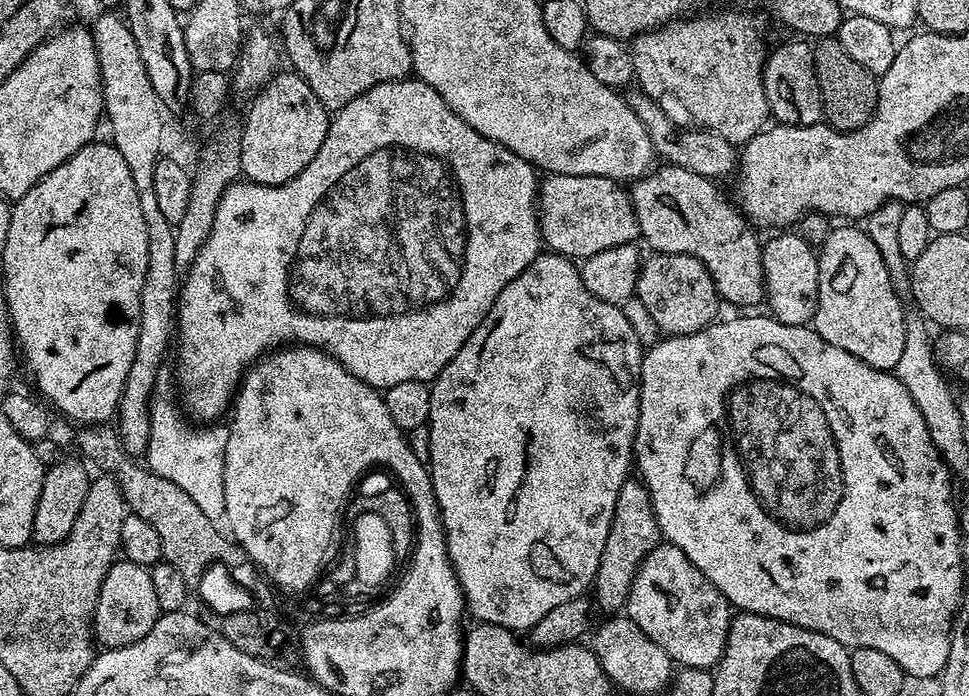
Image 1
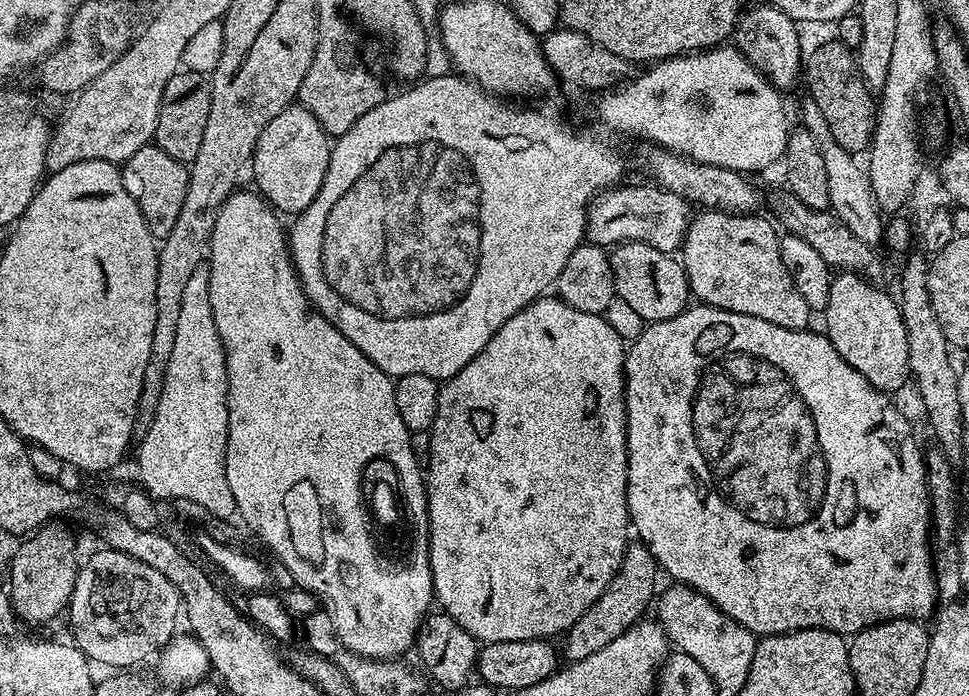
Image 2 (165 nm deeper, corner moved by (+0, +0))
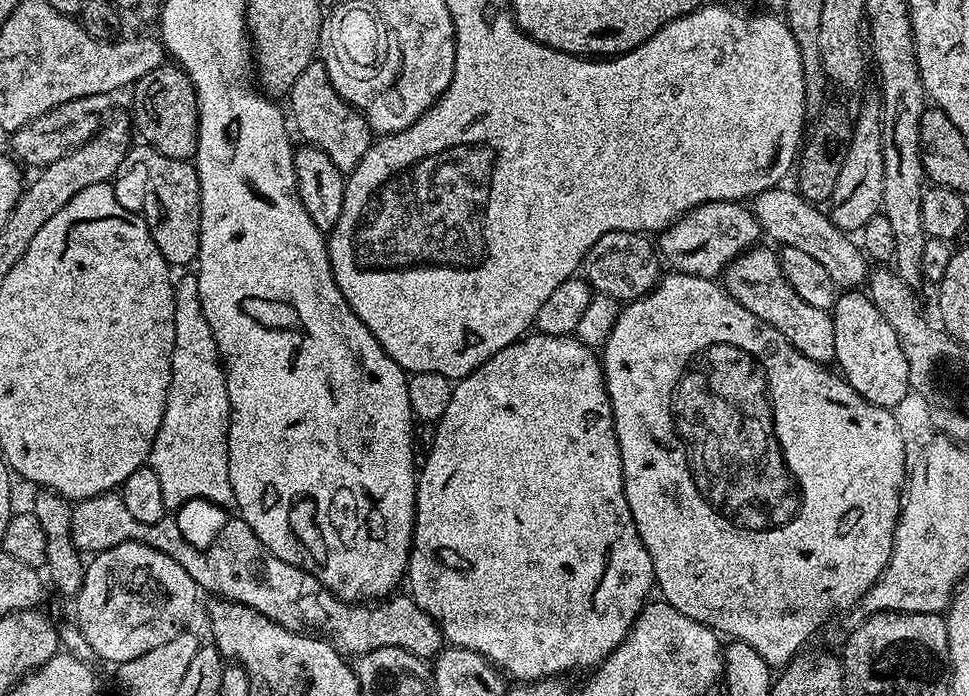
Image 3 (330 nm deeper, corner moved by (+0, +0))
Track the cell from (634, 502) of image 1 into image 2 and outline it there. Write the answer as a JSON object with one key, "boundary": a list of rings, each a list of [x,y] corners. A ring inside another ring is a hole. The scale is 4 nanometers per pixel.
{"boundary":[[[639,542],[629,543],[610,586],[606,586],[606,590],[597,598],[594,606],[590,606],[590,610],[586,610],[586,614],[582,614],[582,618],[578,618],[578,622],[574,622],[574,626],[568,628],[563,637],[563,640],[565,639],[564,648],[562,644],[563,659],[571,662],[590,658],[590,654],[598,654],[602,646],[614,642],[618,634],[630,630],[630,626],[637,624],[647,613],[644,611],[651,604],[653,607],[654,597],[658,592],[656,572],[658,573],[658,565],[647,546]]]}

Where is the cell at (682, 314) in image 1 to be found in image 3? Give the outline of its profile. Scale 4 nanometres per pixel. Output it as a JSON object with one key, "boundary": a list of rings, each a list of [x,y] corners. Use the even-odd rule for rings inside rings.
{"boundary":[[[610,231],[598,238],[582,265],[584,278],[593,291],[613,297],[617,302],[636,300],[650,292],[659,283],[662,269],[655,245],[649,240],[643,233],[632,231]]]}

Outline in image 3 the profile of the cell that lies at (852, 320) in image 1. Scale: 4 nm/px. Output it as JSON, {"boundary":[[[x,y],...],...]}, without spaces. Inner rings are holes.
{"boundary":[[[860,290],[841,291],[831,313],[835,363],[840,364],[839,371],[844,379],[854,386],[854,390],[858,390],[858,394],[862,394],[862,398],[866,398],[866,402],[895,410],[910,390],[906,354],[902,354],[898,334],[894,334],[890,322],[882,318],[882,310],[878,310],[872,299]]]}

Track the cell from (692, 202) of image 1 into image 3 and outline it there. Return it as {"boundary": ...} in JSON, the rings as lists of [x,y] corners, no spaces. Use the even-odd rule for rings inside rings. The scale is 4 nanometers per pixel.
{"boundary":[[[753,246],[734,258],[722,273],[722,287],[733,296],[741,306],[750,310],[762,322],[774,326],[806,358],[825,366],[831,365],[836,358],[834,350],[834,322],[831,312],[818,310],[818,306],[809,306],[794,294],[794,286],[786,282],[782,274],[780,257],[771,247]]]}

